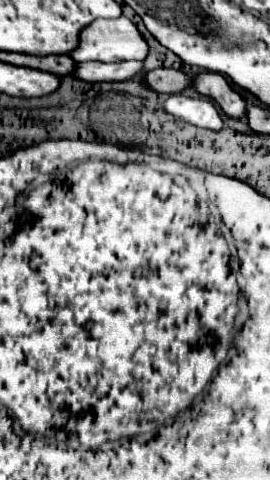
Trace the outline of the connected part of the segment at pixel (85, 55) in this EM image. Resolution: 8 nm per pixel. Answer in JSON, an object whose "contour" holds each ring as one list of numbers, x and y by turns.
{"contour":[[120,16,116,20,98,18,92,24,88,24,80,32,78,46,68,56,74,58,74,62,88,62,88,60,98,60,98,62,124,62,124,60,144,60,146,54,148,54,148,44,140,36,138,28,126,16]]}

